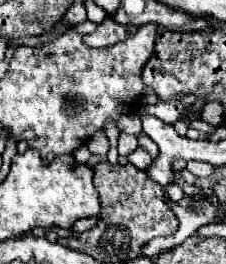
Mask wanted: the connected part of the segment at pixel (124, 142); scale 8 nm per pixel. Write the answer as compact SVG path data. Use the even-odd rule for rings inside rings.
M121 133L119 135L119 155L129 155L137 147L137 137Z

